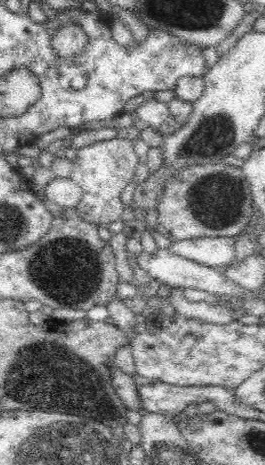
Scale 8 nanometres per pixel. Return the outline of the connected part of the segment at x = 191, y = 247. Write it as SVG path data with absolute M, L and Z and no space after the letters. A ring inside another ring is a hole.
M206 237L206 239L182 239L172 242L169 251L200 265L222 269L235 259L235 239L230 237Z

